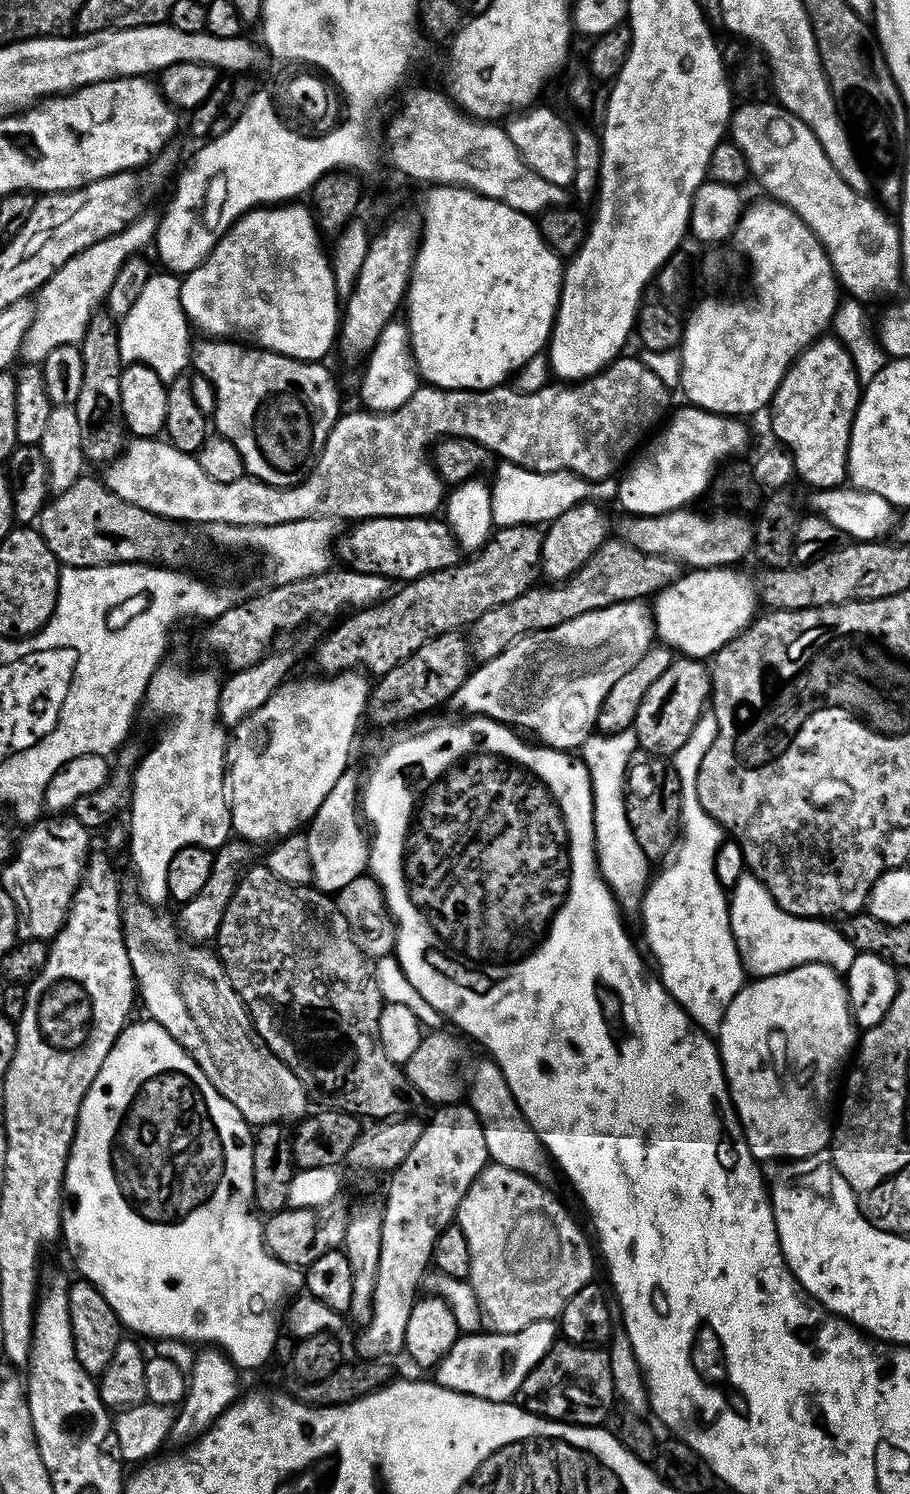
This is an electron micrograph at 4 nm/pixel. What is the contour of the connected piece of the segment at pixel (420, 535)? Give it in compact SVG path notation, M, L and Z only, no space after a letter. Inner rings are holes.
M377 516L359 521L351 527L352 548L346 544L340 554L358 573L380 575L389 580L396 578L398 582L416 580L426 573L461 563L462 552L448 523L436 519L434 516Z

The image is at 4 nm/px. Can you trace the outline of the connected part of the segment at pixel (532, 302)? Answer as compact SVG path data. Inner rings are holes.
M437 184L428 188L422 207L422 231L418 241L416 257L412 263L412 277L406 293L406 323L408 326L408 345L412 348L412 360L421 381L433 388L494 388L505 383L528 359L543 353L552 334L552 324L556 320L556 308L560 304L560 285L562 283L562 260L552 247L542 238L537 221L527 212L519 212L494 198L459 188L457 184Z

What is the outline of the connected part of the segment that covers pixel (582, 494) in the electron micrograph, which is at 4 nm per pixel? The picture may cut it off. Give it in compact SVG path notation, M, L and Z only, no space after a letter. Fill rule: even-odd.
M503 461L498 470L495 480L491 483L491 512L492 521L497 527L518 524L546 524L560 516L566 510L570 509L576 503L581 503L591 497L590 492L593 485L573 472L532 472L525 468L518 467L517 464L511 464Z

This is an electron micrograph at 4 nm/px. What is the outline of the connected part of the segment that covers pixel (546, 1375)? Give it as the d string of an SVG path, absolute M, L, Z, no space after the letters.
M557 1342L534 1366L522 1382L518 1400L528 1412L535 1412L550 1420L562 1420L566 1424L600 1426L613 1411L612 1400L617 1399L614 1378L610 1370L607 1351L596 1346Z

